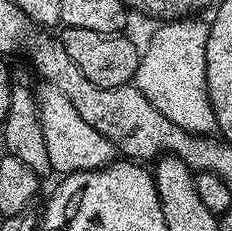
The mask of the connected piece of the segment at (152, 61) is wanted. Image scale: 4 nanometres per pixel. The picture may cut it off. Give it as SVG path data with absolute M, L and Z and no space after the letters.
M184 17L163 21L151 35L147 48L142 48L137 65L137 73L133 85L145 97L149 97L149 105L157 109L157 113L165 113L173 125L181 125L191 135L216 134L215 114L209 101L207 88L207 42L209 27L199 17Z

